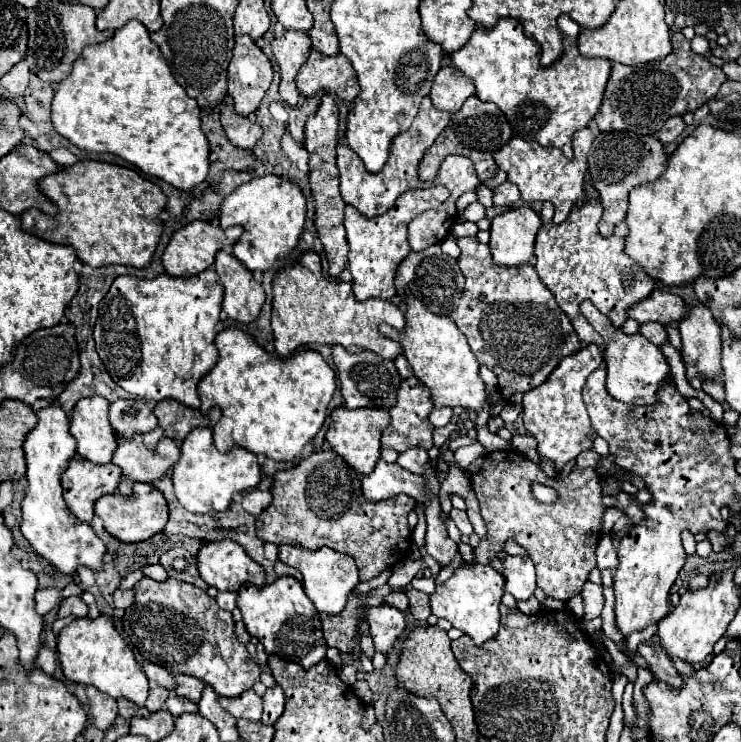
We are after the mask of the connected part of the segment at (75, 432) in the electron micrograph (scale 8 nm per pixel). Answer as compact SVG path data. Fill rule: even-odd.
M87 396L73 408L69 432L77 440L77 452L97 464L109 464L117 448L117 434L109 422L109 402L103 396Z

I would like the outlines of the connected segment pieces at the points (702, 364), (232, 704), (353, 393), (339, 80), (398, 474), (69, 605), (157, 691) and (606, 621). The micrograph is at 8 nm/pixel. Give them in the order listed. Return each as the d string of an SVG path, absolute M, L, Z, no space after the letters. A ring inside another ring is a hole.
M699 304L697 308L689 310L689 314L679 322L681 332L681 358L687 370L687 380L695 390L703 390L703 382L709 380L723 380L723 366L721 366L721 328L715 324L711 312Z
M253 690L247 694L241 694L239 698L219 698L219 704L223 710L233 714L235 718L243 718L249 722L259 722L263 712L263 698L257 696Z
M343 346L333 348L333 362L337 366L337 376L341 382L341 394L347 408L383 408L389 410L397 404L397 390L401 386L401 376L391 360L381 360L373 352L349 354Z
M311 50L309 60L297 76L297 88L305 98L315 96L317 92L335 94L349 106L361 90L357 76L351 70L351 62L347 62L343 54L325 56L315 50Z
M383 458L377 462L373 474L363 478L361 488L367 502L381 502L395 494L413 496L421 504L429 500L425 476L407 474L399 464L387 464Z
M71 596L71 598L63 598L59 604L59 618L65 616L73 616L73 618L85 618L87 616L87 604L79 598L79 596Z
M153 688L149 690L149 698L145 702L145 708L153 714L153 712L159 712L165 708L165 700L169 698L169 692L163 690L163 688Z
M605 588L605 608L603 608L603 614L601 614L601 618L603 618L603 626L601 626L601 630L611 638L611 640L615 640L617 644L619 644L619 648L625 652L625 648L623 648L623 642L625 642L625 638L619 638L619 630L615 630L615 614L613 614L613 590L609 590L609 588Z

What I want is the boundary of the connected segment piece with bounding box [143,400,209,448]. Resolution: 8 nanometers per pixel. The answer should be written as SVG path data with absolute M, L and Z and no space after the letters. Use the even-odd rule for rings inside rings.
M177 400L157 402L153 414L157 416L159 426L143 436L147 448L155 448L161 438L173 438L175 442L183 442L193 428L209 426L209 420L199 410L191 410Z

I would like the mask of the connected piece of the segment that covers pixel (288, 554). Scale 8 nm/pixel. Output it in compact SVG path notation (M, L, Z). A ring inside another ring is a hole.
M281 546L279 548L279 558L283 558L285 564L297 568L303 574L303 588L309 596L309 600L315 604L317 612L327 614L327 616L337 616L345 610L349 594L355 590L359 584L359 570L349 554L337 552L333 548L319 548L319 550L305 550L305 548L295 548L295 546Z

